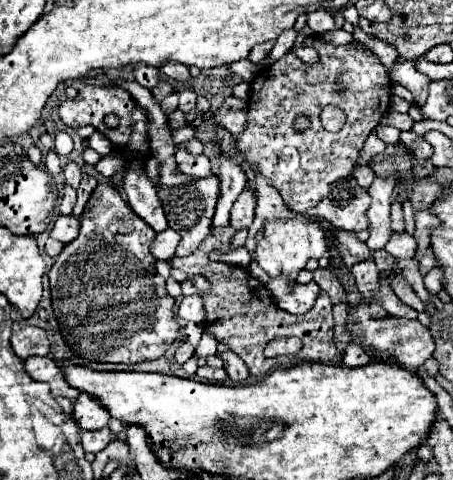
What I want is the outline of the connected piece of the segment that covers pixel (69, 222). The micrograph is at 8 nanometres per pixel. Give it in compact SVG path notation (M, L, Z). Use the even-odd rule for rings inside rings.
M59 215L53 229L51 229L51 237L61 241L63 245L71 243L75 237L79 235L79 219L73 215Z

